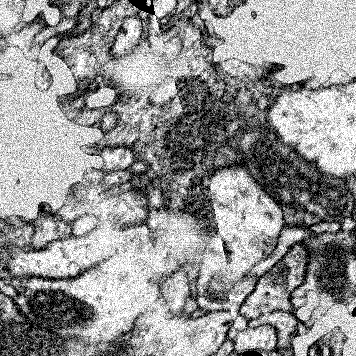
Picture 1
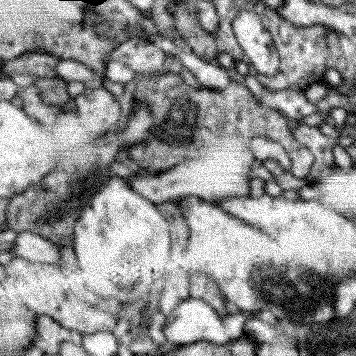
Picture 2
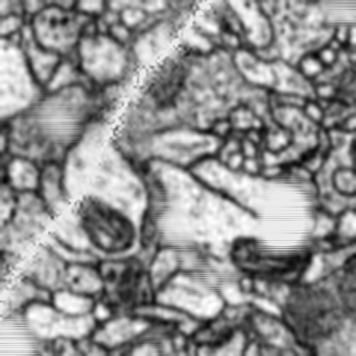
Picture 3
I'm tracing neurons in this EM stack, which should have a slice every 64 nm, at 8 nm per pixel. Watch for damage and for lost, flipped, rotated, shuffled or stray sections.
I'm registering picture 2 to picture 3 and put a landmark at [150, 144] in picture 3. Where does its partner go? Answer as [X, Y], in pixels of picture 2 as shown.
[165, 180]

